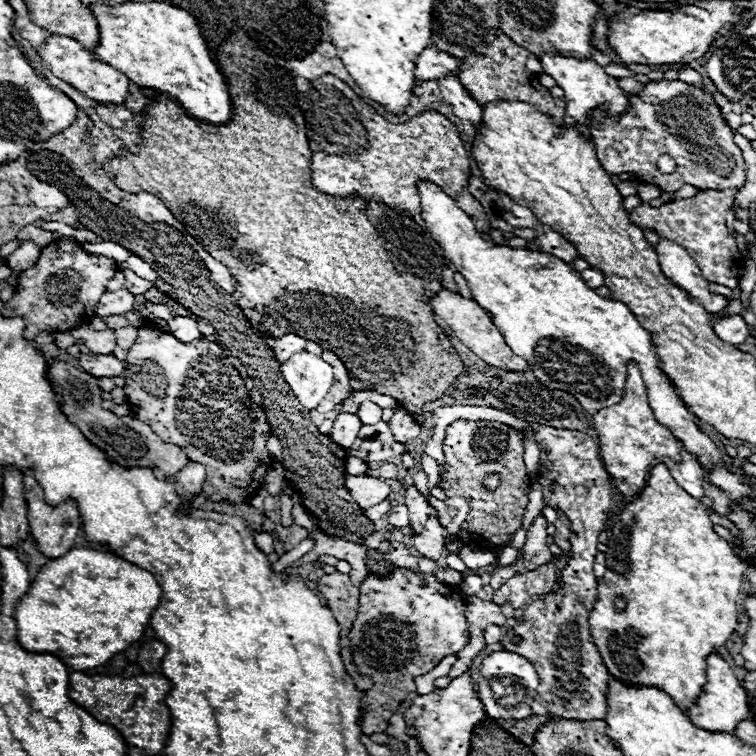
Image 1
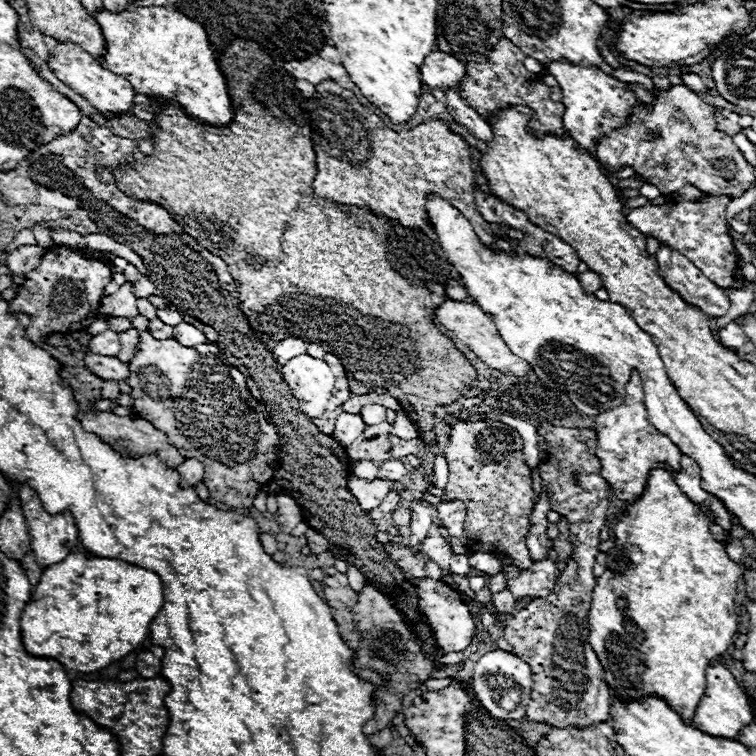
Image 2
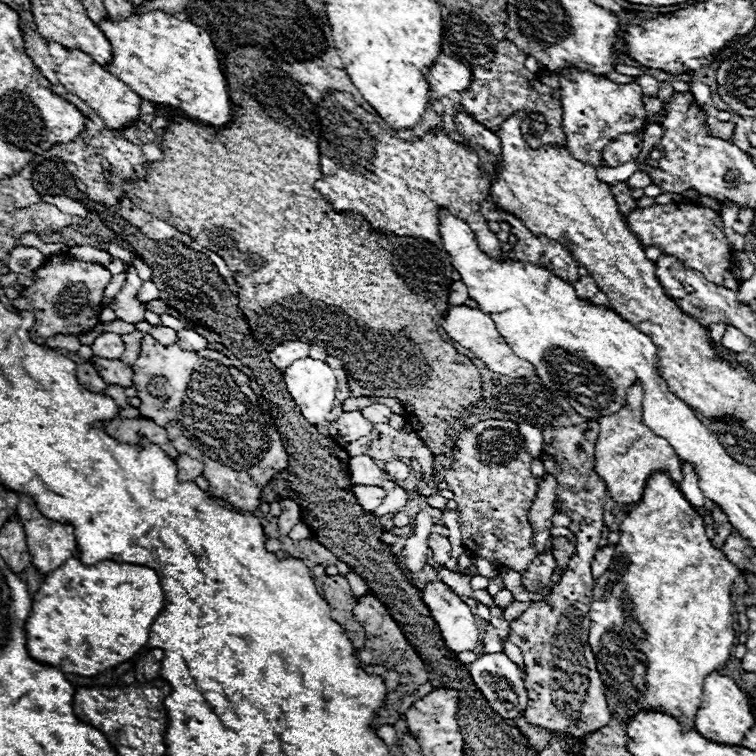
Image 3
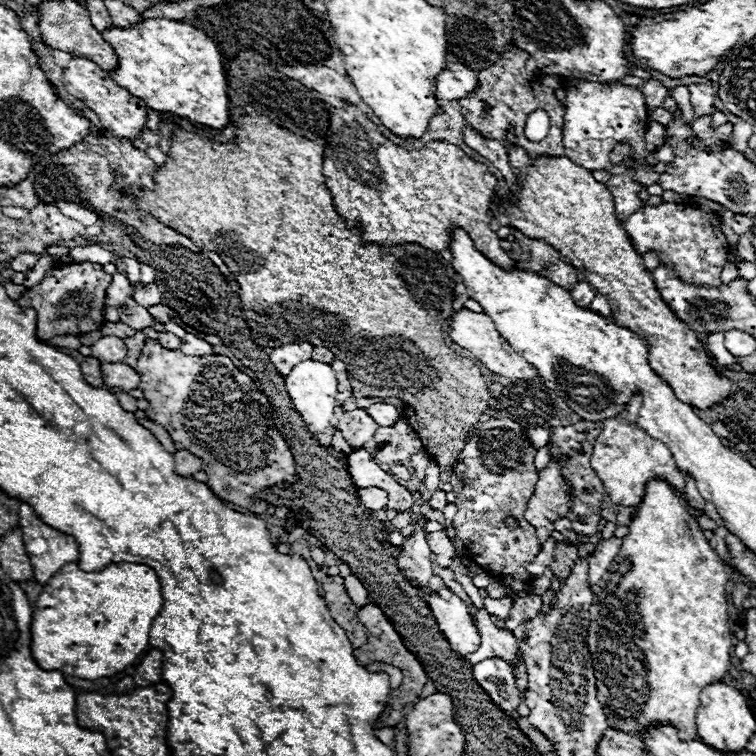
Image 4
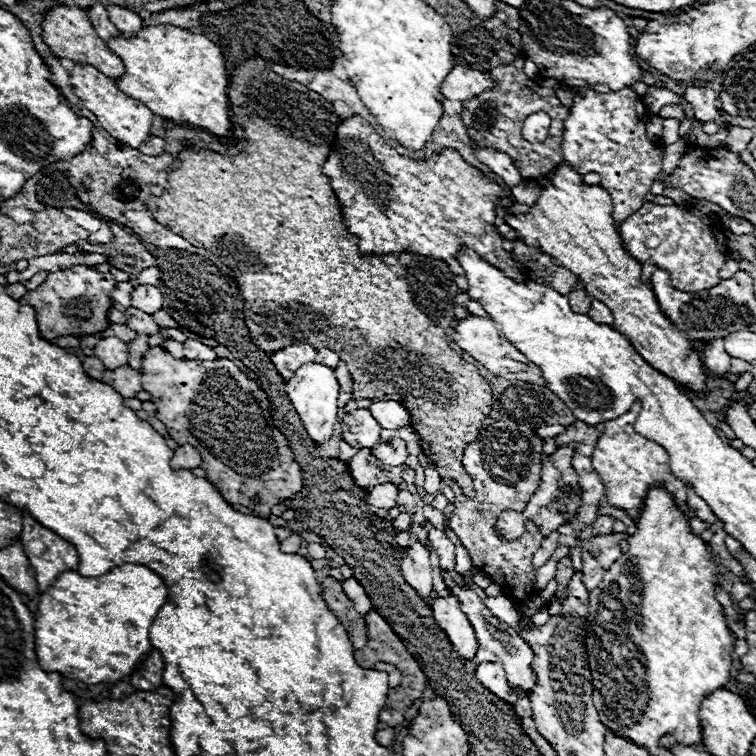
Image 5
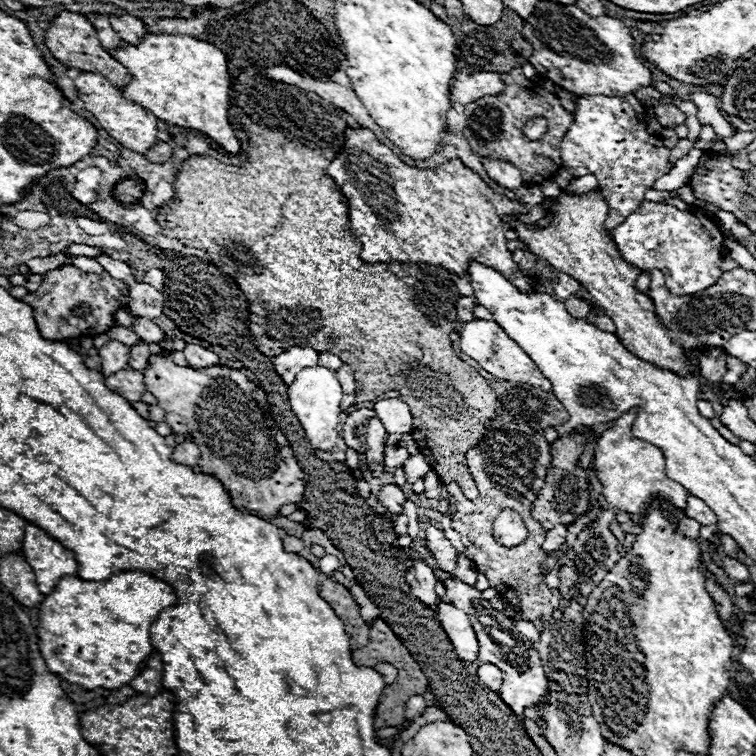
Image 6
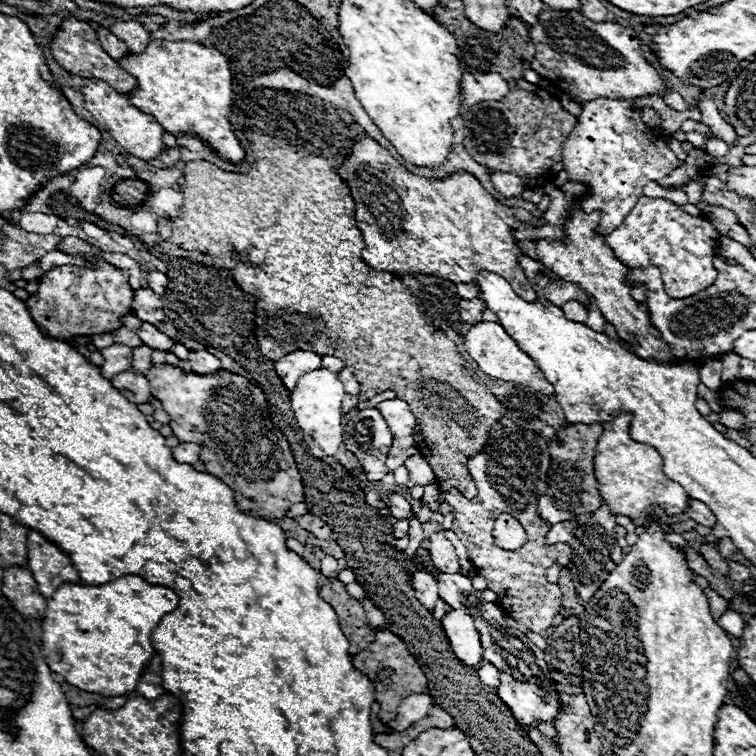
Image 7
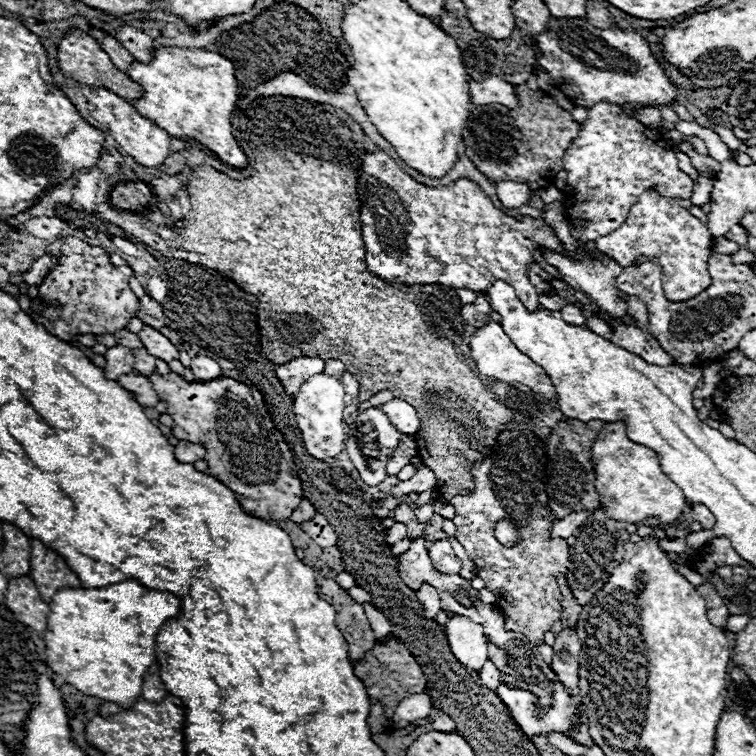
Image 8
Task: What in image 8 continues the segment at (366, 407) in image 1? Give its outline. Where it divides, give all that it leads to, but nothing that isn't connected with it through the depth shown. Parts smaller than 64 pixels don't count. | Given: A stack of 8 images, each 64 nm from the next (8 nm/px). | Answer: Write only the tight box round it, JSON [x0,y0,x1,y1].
[380,398,420,434]

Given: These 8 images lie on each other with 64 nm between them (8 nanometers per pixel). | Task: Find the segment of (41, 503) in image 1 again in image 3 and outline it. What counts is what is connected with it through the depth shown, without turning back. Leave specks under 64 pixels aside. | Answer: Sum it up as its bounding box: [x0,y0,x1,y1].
[18,494,78,576]

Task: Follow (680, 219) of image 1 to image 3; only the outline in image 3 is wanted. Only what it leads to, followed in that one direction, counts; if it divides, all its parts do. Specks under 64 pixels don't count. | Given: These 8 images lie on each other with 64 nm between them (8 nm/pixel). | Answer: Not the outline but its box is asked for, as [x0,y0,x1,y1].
[626,204,732,286]

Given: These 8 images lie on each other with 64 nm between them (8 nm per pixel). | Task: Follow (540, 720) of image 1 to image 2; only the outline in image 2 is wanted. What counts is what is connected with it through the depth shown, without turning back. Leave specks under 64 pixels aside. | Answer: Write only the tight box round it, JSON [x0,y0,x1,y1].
[506,718,550,746]

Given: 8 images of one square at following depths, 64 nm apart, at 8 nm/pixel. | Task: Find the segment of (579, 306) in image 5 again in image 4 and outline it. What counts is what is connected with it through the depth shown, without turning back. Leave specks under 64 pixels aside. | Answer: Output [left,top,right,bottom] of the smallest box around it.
[572,282,594,306]

